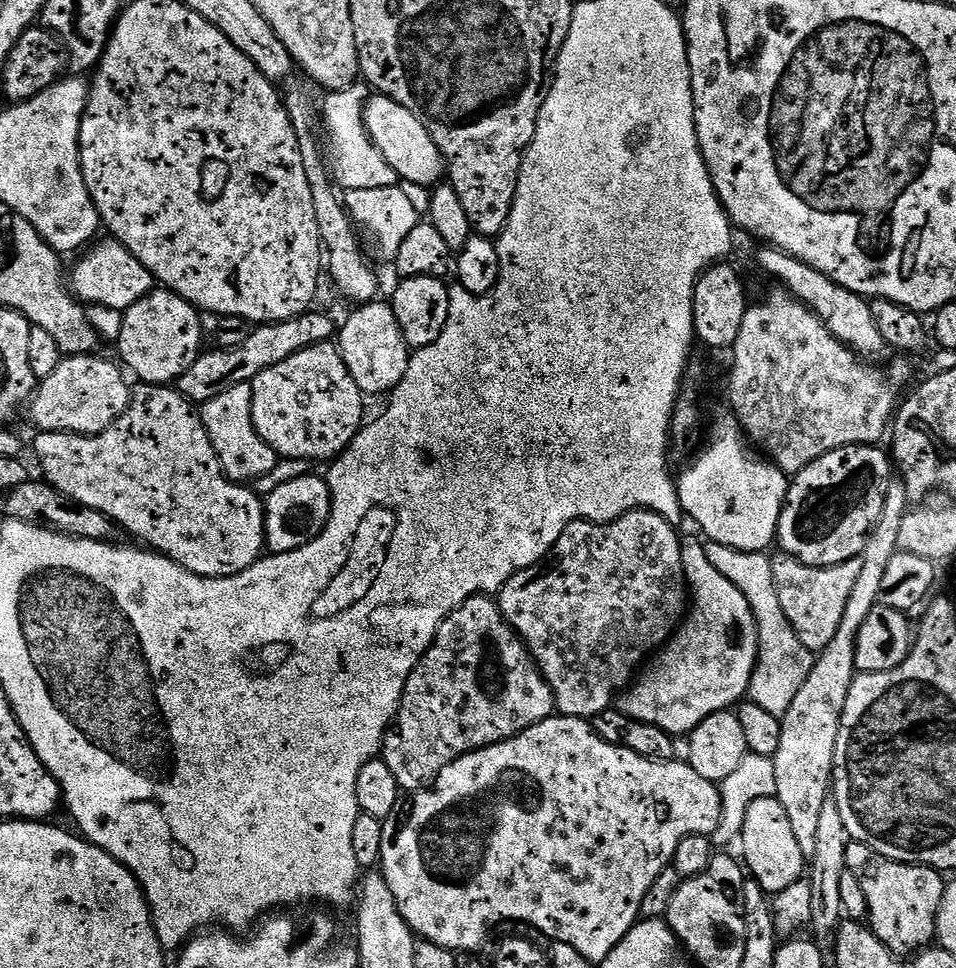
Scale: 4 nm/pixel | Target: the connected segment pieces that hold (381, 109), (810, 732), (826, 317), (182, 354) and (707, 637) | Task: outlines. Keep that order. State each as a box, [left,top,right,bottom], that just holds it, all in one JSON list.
[[364,95,446,186],[771,479,910,862],[756,246,885,358],[120,290,204,386],[618,535,760,734]]

